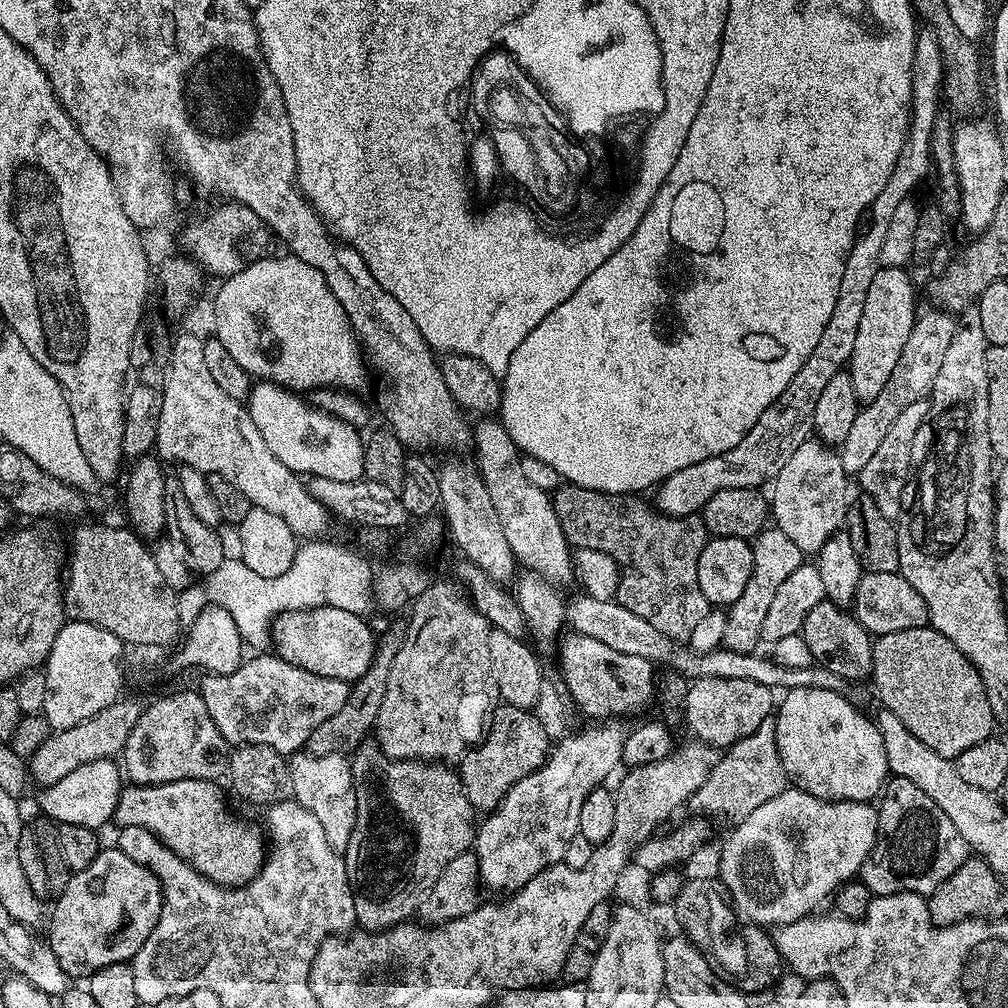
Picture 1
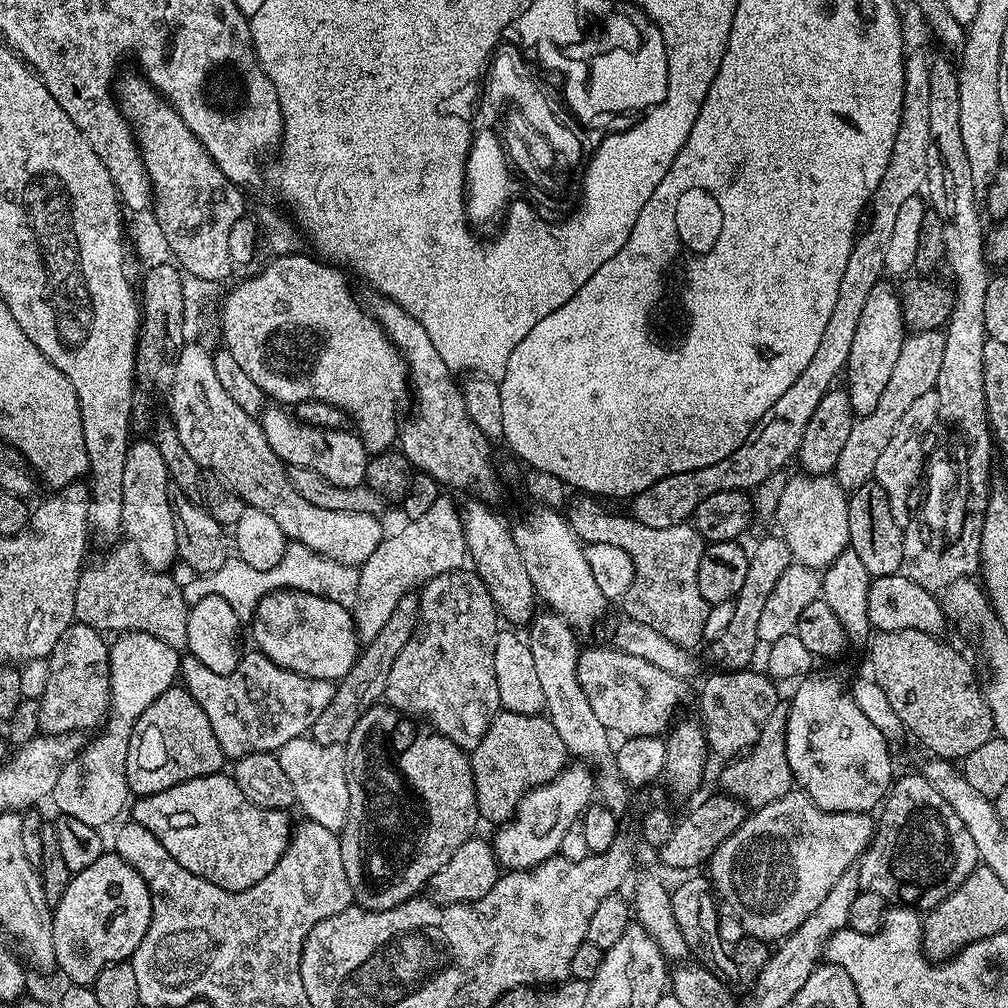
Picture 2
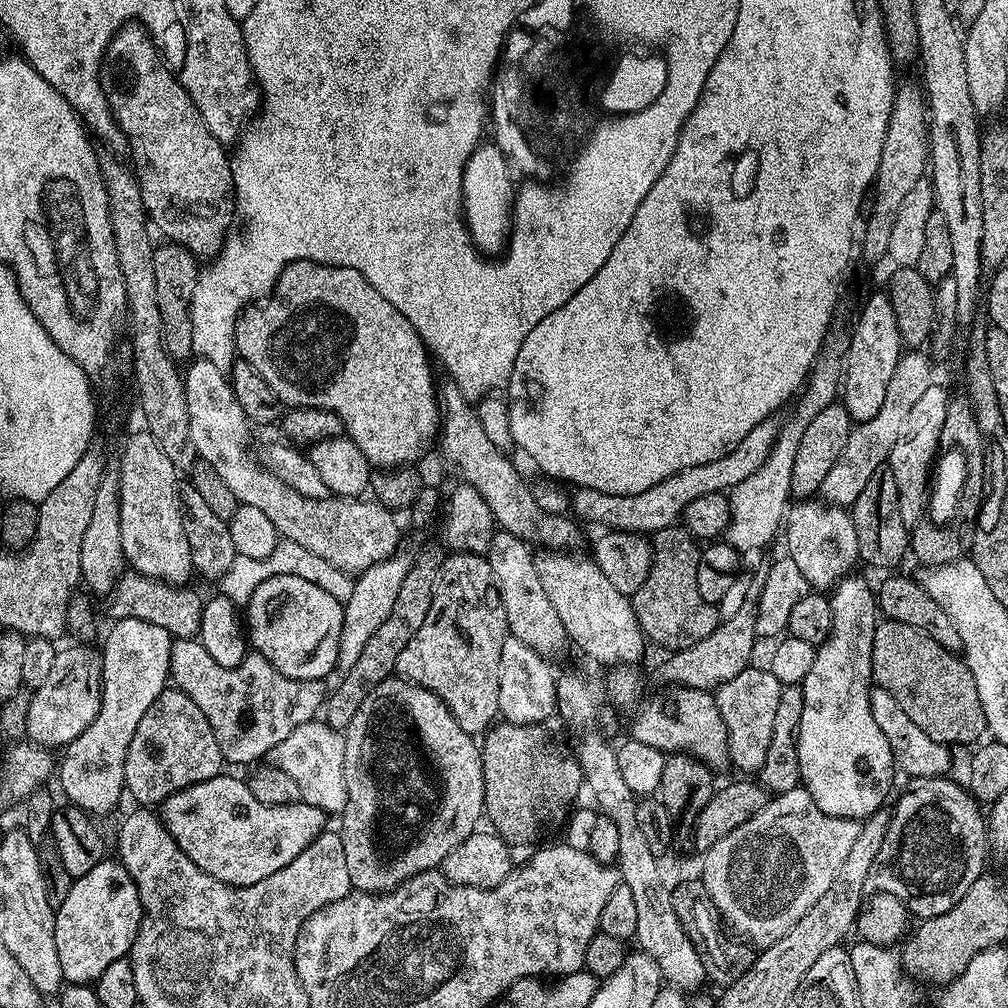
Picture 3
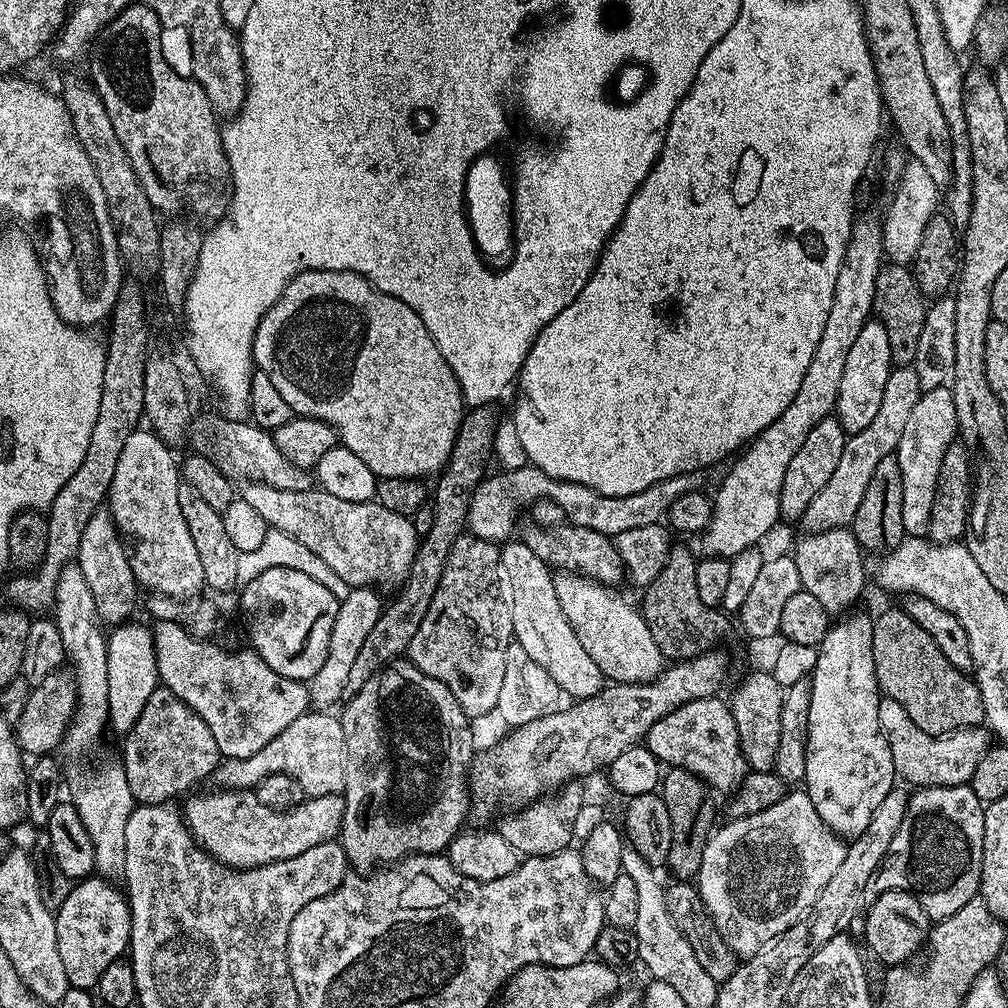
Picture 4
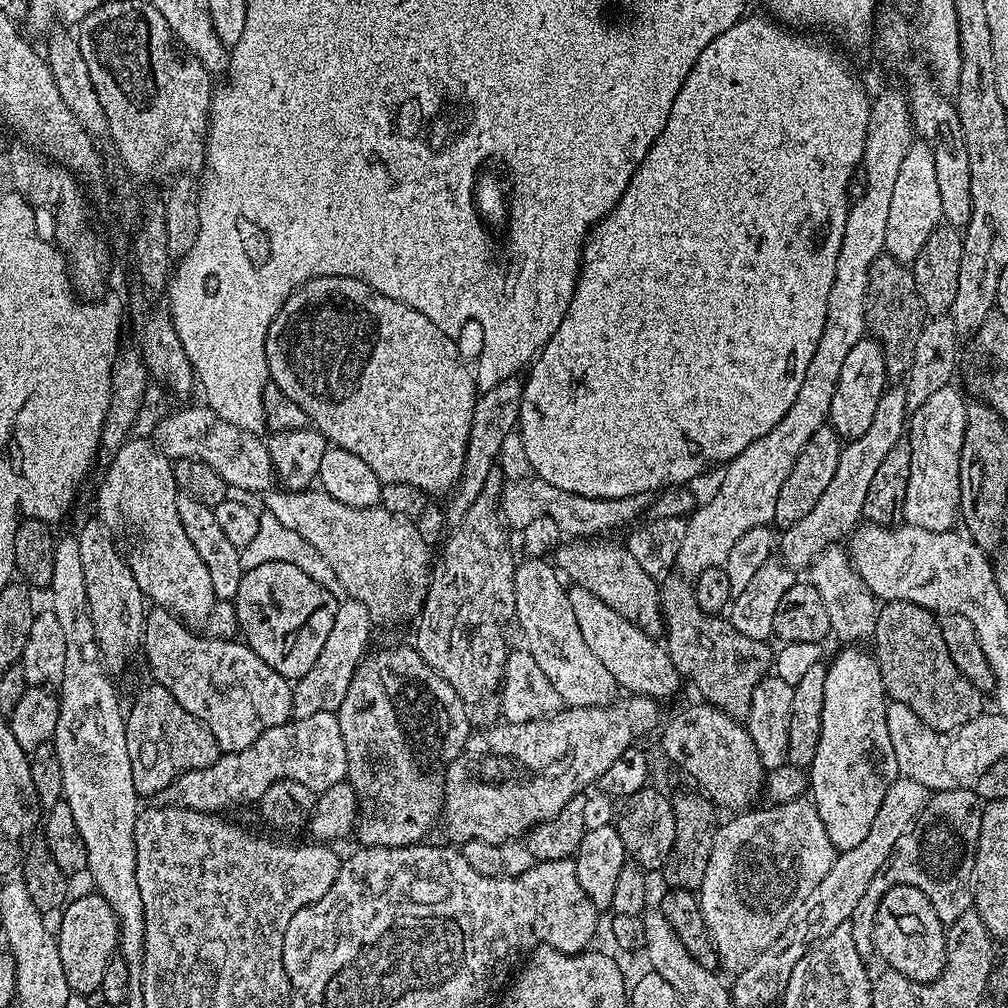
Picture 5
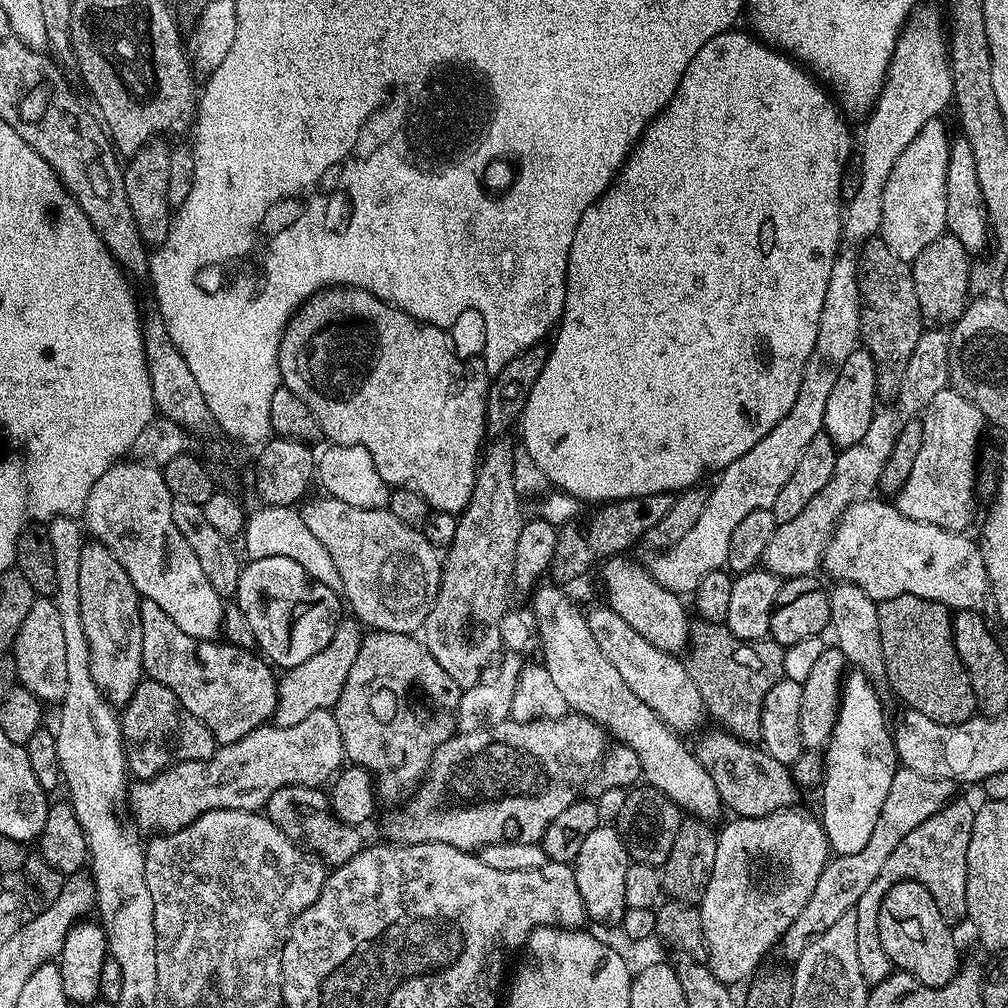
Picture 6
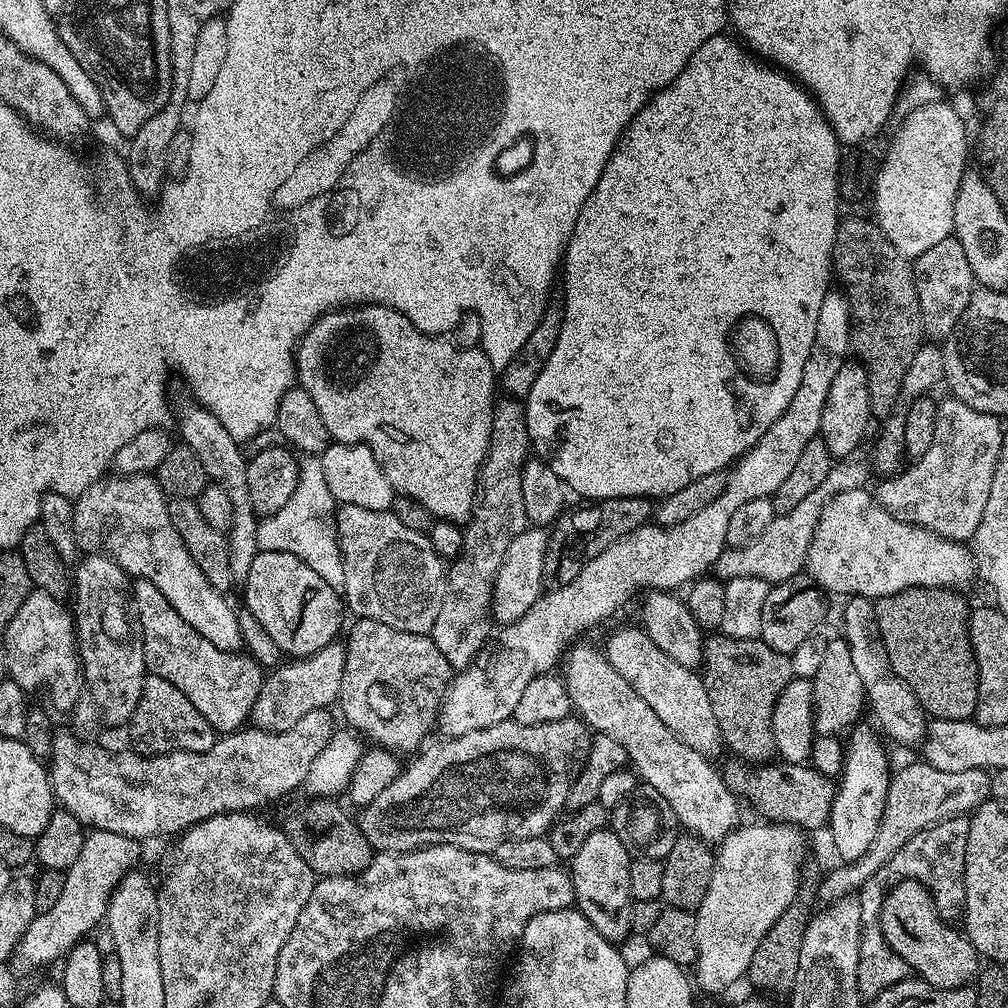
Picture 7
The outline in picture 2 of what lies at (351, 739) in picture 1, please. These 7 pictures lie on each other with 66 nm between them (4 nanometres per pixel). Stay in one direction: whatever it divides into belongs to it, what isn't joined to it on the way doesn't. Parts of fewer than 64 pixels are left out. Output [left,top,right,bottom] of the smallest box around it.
[310,591,420,746]

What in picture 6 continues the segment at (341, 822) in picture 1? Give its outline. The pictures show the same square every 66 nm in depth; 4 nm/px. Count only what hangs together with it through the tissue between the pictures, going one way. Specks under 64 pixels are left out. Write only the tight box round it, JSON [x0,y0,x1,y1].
[130,710,345,834]

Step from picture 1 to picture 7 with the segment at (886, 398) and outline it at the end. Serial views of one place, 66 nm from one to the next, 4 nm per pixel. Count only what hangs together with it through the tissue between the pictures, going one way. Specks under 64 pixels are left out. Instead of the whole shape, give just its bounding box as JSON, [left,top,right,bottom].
[714,458,869,586]

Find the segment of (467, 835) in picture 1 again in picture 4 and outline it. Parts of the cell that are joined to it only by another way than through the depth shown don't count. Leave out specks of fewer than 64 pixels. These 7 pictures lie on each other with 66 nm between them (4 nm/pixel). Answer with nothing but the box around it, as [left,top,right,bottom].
[338,658,478,870]

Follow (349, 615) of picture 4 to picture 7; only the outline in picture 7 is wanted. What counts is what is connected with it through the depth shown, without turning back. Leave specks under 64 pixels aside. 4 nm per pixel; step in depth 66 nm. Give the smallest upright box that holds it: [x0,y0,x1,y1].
[251,642,346,732]

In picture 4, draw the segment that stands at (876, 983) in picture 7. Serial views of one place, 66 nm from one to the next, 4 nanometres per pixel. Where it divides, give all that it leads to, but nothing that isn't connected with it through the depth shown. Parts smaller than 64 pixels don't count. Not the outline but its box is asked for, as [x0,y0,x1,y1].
[866,784,985,916]

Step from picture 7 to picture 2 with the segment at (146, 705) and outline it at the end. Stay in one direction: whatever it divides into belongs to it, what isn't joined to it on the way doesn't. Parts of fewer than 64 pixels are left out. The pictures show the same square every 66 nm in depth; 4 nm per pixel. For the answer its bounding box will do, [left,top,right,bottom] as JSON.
[126,686,226,797]

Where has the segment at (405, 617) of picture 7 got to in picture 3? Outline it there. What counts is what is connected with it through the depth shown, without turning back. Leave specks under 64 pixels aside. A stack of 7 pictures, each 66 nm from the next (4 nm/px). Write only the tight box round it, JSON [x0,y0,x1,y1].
[184,359,400,574]

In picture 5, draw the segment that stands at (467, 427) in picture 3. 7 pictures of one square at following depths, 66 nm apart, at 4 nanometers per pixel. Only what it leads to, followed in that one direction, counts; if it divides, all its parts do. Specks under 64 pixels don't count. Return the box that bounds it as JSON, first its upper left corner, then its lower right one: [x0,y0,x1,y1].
[554,538,666,637]

